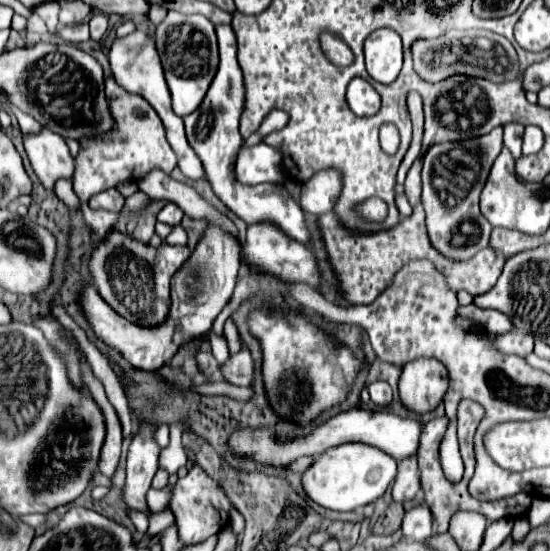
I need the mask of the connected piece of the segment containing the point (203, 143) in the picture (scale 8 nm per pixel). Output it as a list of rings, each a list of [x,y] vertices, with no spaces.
[[[217,26],[217,38],[219,38],[219,68],[217,74],[201,102],[201,106],[185,116],[185,132],[191,148],[197,152],[197,156],[203,162],[205,176],[213,186],[213,192],[219,196],[219,200],[241,220],[247,224],[259,224],[259,222],[269,222],[277,226],[285,236],[309,246],[311,232],[305,222],[305,214],[299,204],[285,192],[285,188],[273,188],[273,184],[265,183],[245,188],[243,184],[237,184],[235,180],[235,158],[241,148],[241,134],[239,134],[239,116],[243,108],[243,80],[241,80],[241,68],[237,64],[237,40],[231,30],[231,26]]]

